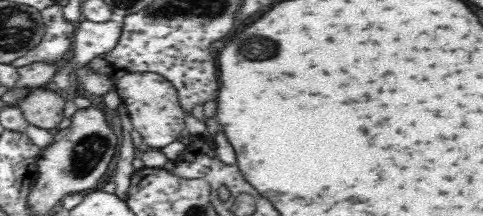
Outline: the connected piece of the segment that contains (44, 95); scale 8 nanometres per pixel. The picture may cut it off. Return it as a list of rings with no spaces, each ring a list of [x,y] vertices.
[[[48,87],[33,88],[17,105],[29,124],[48,130],[64,119],[64,103],[61,93]]]

